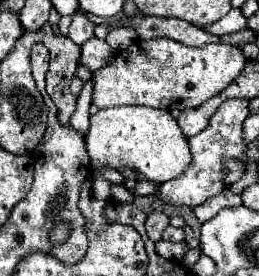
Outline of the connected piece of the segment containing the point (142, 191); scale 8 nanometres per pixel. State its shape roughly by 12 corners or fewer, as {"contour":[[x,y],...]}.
{"contour":[[137,181],[134,195],[155,195],[159,184]]}

